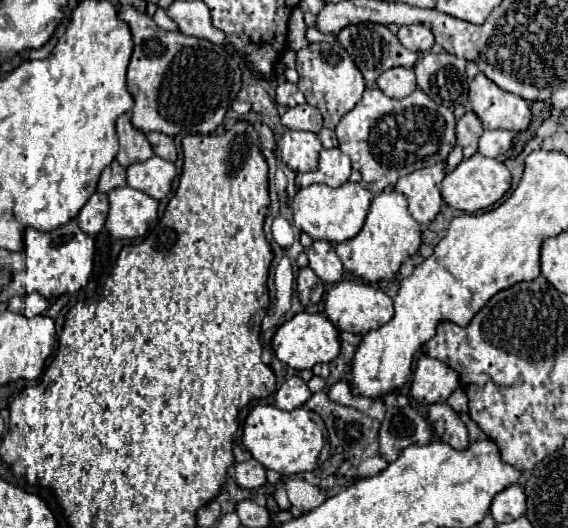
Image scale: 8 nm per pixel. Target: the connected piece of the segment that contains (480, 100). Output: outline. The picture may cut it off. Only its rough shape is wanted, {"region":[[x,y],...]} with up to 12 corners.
{"region":[[485,74],[469,84],[471,110],[485,130],[525,130],[529,102]]}

